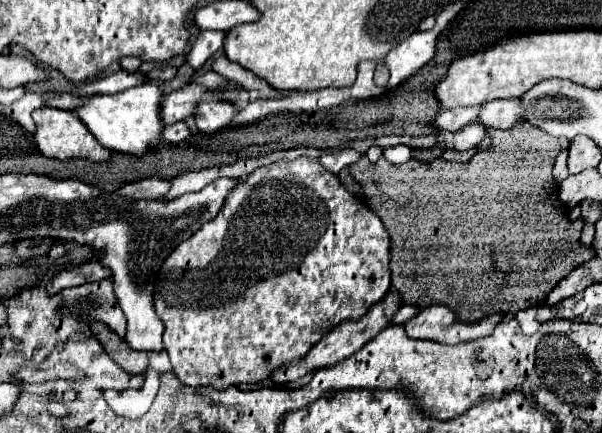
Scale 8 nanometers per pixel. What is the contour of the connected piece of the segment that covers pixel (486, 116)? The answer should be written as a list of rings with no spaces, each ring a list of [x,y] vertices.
[[[511,98],[511,100],[495,100],[487,102],[481,106],[479,122],[489,126],[489,128],[501,128],[507,130],[515,124],[519,124],[519,114],[523,112],[521,98]]]

